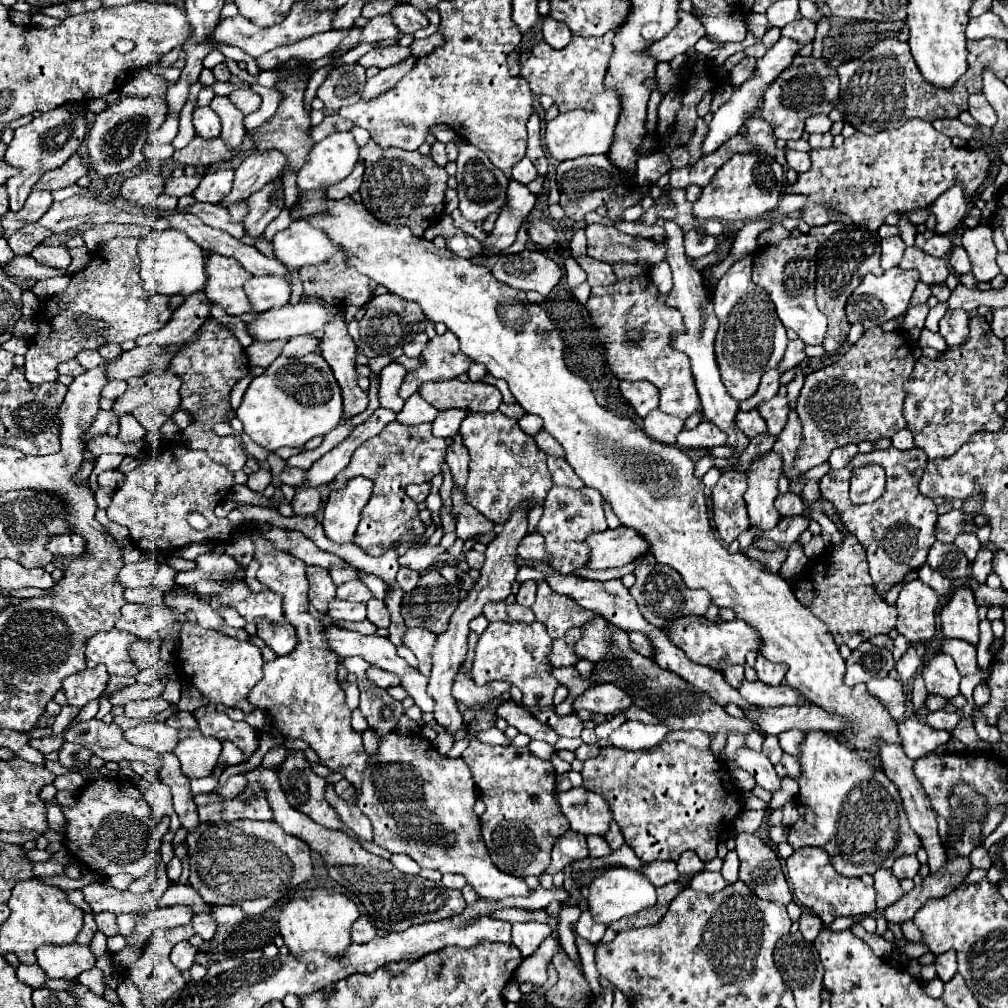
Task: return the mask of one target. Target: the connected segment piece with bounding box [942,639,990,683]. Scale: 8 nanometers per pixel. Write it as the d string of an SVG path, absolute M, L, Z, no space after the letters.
M944 639L942 641L942 651L948 653L954 661L956 661L956 667L960 671L962 677L966 675L976 675L980 673L982 675L982 683L988 681L990 673L988 671L982 671L976 663L976 653L974 653L974 645L970 643L964 643L960 639Z

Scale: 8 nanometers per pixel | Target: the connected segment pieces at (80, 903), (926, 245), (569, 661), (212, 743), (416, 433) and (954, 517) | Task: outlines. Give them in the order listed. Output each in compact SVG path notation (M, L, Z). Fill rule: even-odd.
M81 890L67 891L67 895L68 895L68 900L71 903L74 903L74 905L80 907L85 913L93 914L92 909L90 908L88 903L86 903L86 901L84 900L84 896Z
M934 231L918 233L914 245L920 247L920 249L924 249L926 253L930 253L930 255L934 255L934 257L946 257L946 255L950 253L950 249L954 247L950 235L938 235L938 233L934 233Z
M572 629L572 645L566 643L566 639L554 639L550 653L548 653L548 663L552 667L570 667L576 663L576 655L572 655L572 647L580 639L580 631Z
M182 729L180 743L174 749L174 755L180 759L182 773L188 779L198 779L212 773L220 751L222 751L220 741L202 737L198 729Z
M422 423L414 425L412 431L406 431L406 425L388 425L382 433L364 441L354 451L350 465L336 475L336 479L330 483L330 489L344 487L344 483L356 475L364 475L374 481L372 497L362 511L362 519L356 531L356 545L364 553L382 555L404 533L424 535L426 525L420 521L417 503L407 496L404 489L410 483L424 483L432 481L434 475L442 475L442 465L446 463L446 449L446 439L432 435L432 423Z
M952 509L952 511L948 511L948 513L938 517L936 539L942 541L942 543L954 543L954 539L960 533L964 533L964 525L966 525L964 513L958 511L958 509Z

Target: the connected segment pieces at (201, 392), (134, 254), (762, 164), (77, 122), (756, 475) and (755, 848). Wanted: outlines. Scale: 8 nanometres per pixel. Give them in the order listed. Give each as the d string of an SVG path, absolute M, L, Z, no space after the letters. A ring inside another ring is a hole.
M212 323L204 325L204 335L192 343L192 347L184 347L176 359L172 359L170 367L176 375L182 377L182 387L180 387L180 397L182 397L182 407L192 415L192 425L182 431L182 441L188 447L204 449L208 455L226 465L230 471L240 471L246 463L246 453L240 447L240 441L236 437L218 437L212 433L212 425L216 421L226 421L226 413L230 411L230 391L232 387L248 375L248 357L238 343L238 339L222 329L222 327L212 327Z
M116 237L92 253L86 269L72 275L66 291L46 301L46 311L38 319L38 333L28 341L26 379L42 385L58 379L56 367L64 359L76 357L80 349L98 349L104 343L122 343L162 329L172 317L168 295L152 295L140 279L140 257L136 237Z
M762 153L734 155L726 161L712 183L702 189L702 195L694 203L694 217L720 219L720 221L754 221L768 211L774 211L786 191L786 177L782 165Z
M58 107L48 113L42 113L38 119L32 119L28 125L18 127L14 131L14 139L8 145L6 155L4 155L4 161L10 167L18 169L18 175L14 175L6 181L10 210L16 211L16 209L24 207L24 201L26 201L28 193L34 189L34 185L38 183L38 179L48 169L60 167L72 153L76 153L76 149L80 147L80 143L84 139L84 133L86 133L86 117L70 115L68 107Z
M774 451L756 459L748 471L748 489L744 493L744 501L748 505L750 527L756 531L754 543L760 549L776 551L782 545L766 539L764 533L776 527L780 521L780 513L774 507L774 499L778 495L778 479L782 475L782 459Z
M750 833L736 835L736 851L742 861L740 879L760 897L788 905L792 901L788 883L780 871L776 853Z

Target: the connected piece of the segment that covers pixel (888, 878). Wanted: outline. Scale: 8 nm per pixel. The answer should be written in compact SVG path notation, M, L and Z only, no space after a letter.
M880 869L874 875L874 887L878 891L878 909L886 909L892 903L896 903L900 897L904 897L904 889L900 887L900 881L896 875L892 875L890 869Z

